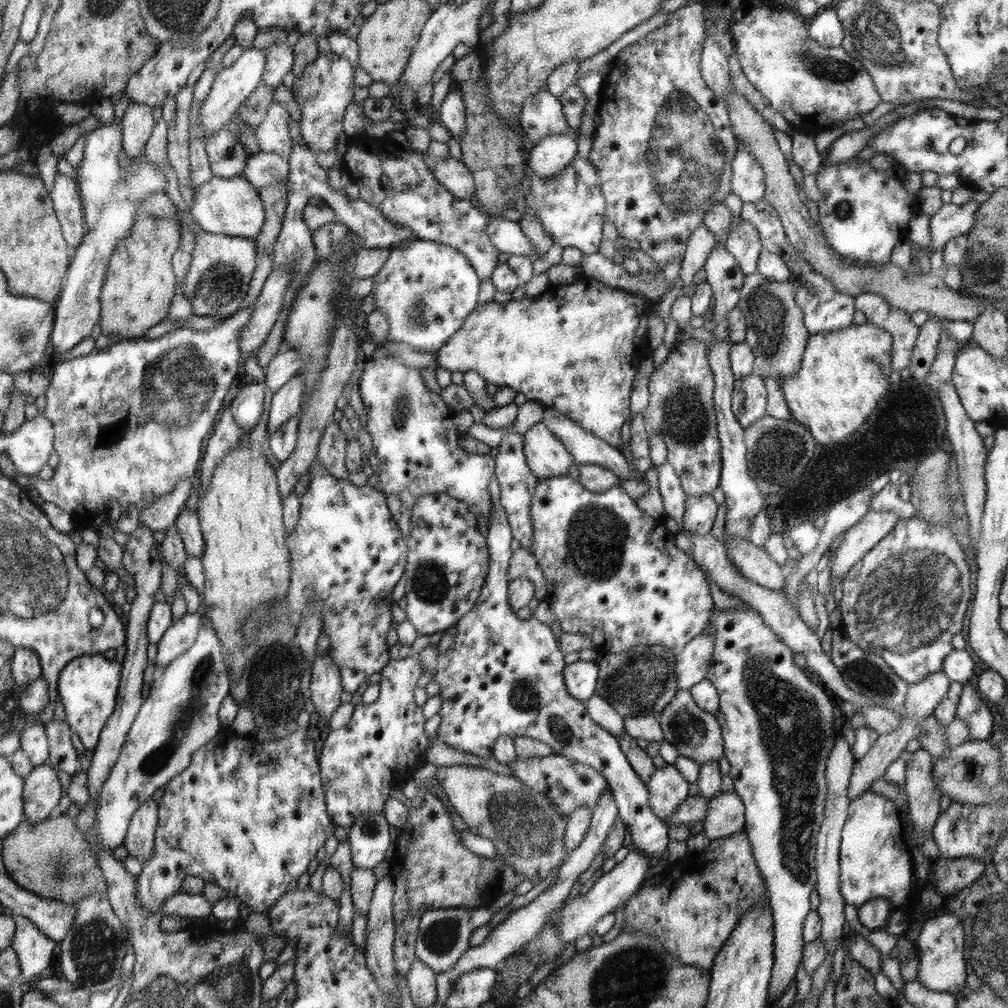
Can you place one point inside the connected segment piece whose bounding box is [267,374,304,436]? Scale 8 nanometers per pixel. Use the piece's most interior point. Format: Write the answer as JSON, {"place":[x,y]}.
{"place":[286,402]}

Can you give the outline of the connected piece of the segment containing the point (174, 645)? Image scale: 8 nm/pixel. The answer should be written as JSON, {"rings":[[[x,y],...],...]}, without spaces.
{"rings":[[[201,611],[194,614],[186,612],[184,618],[172,621],[156,644],[155,664],[160,671],[195,643],[200,627],[203,626],[203,618]]]}

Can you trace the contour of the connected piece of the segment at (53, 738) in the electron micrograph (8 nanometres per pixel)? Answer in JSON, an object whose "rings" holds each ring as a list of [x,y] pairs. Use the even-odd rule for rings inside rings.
{"rings":[[[51,720],[45,723],[44,727],[50,750],[48,763],[60,769],[61,772],[74,775],[79,770],[79,755],[70,739],[70,724],[64,720]]]}

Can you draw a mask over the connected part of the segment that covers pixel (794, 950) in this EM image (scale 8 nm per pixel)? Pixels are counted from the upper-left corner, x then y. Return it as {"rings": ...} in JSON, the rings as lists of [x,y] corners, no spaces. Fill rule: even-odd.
{"rings":[[[746,606],[746,608],[732,608],[732,610],[712,610],[712,618],[708,621],[706,628],[701,630],[711,634],[713,638],[713,651],[710,664],[705,676],[716,688],[719,694],[720,705],[715,712],[716,720],[720,723],[723,736],[723,748],[726,760],[730,763],[729,776],[733,778],[734,790],[737,795],[740,795],[745,806],[745,833],[748,840],[751,842],[752,854],[755,858],[758,870],[763,876],[765,887],[767,890],[767,900],[773,916],[773,954],[775,966],[772,970],[772,978],[770,978],[770,990],[768,990],[768,1006],[774,1007],[776,1001],[779,1000],[784,992],[790,986],[792,981],[795,981],[797,969],[803,959],[803,946],[805,944],[803,938],[803,922],[806,915],[812,910],[810,906],[810,892],[815,888],[817,883],[817,874],[815,871],[815,846],[819,828],[825,817],[826,797],[828,792],[827,780],[825,779],[825,768],[828,755],[834,747],[834,740],[837,737],[834,731],[834,719],[839,716],[839,704],[834,701],[826,688],[818,686],[812,682],[810,674],[807,670],[799,668],[794,663],[795,652],[786,646],[786,643],[777,635],[765,622],[762,616],[754,608]]]}

